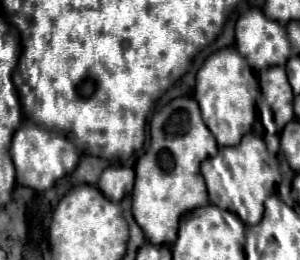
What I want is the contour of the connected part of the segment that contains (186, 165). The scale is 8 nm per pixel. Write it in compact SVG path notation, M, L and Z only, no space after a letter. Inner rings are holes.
M176 98L154 114L150 122L150 148L136 164L136 184L132 192L132 214L150 244L174 244L180 216L208 204L200 162L216 156L218 151L218 144L206 128L194 98Z

